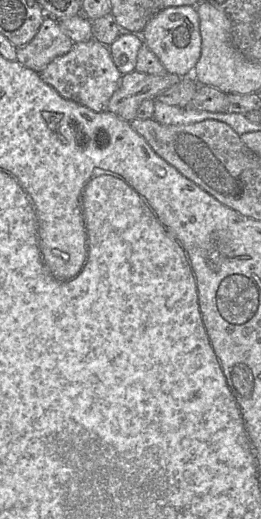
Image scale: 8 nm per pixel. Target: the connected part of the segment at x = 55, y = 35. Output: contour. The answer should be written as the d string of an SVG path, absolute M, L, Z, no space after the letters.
M45 16L37 34L33 39L22 47L16 47L17 61L23 66L40 72L44 69L54 58L62 56L70 51L74 42L61 30L58 21L52 16Z

